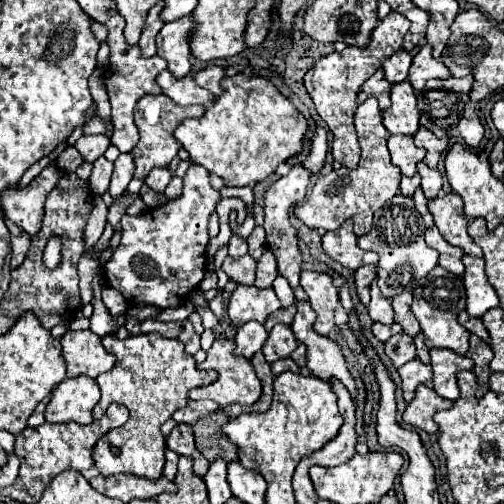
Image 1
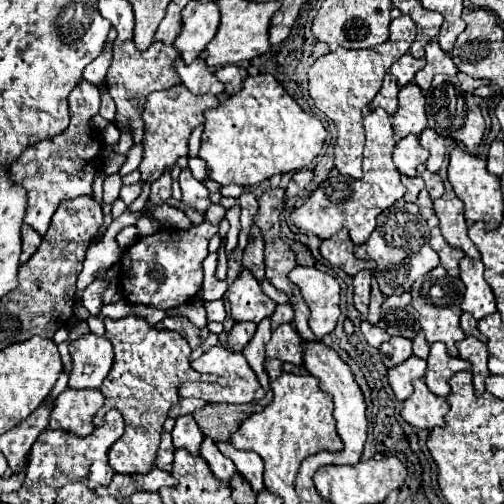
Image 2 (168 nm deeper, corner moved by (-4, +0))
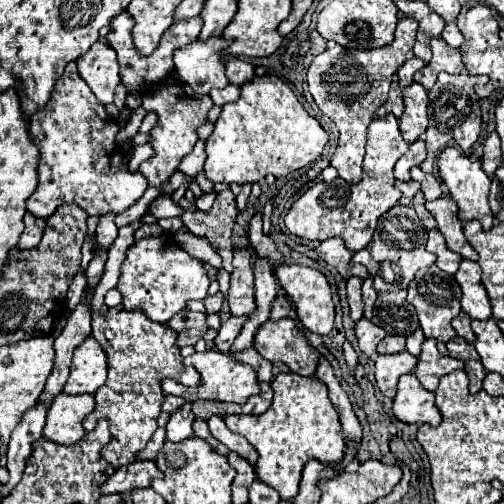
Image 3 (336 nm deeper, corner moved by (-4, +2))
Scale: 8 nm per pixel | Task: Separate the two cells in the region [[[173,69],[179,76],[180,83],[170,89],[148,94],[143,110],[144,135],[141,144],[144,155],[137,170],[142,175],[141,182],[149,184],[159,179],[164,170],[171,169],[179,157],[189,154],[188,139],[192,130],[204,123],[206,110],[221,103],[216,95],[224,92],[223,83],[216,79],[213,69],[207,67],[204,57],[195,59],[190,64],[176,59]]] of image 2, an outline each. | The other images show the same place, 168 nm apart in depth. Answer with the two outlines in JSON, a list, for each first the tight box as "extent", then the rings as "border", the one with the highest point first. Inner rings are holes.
[{"extent":[173,57,224,96],"border":[[[204,57],[195,59],[190,64],[185,64],[182,59],[176,59],[173,69],[179,76],[180,82],[193,94],[216,96],[224,92],[223,83],[216,79],[213,69],[207,67]]]},{"extent":[137,82,221,184],"border":[[[182,82],[173,85],[170,89],[148,94],[142,115],[144,135],[141,144],[144,147],[144,155],[137,169],[142,175],[141,182],[151,184],[160,178],[164,170],[171,169],[179,157],[189,154],[188,139],[192,130],[204,123],[204,113],[221,103],[218,100],[218,97],[209,94],[193,94]]]}]

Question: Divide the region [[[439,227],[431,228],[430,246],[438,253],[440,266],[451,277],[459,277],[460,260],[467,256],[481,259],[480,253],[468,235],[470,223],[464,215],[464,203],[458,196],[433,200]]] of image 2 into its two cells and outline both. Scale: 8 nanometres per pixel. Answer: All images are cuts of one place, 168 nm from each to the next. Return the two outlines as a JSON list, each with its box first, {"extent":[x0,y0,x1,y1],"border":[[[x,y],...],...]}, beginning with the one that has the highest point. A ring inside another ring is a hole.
[{"extent":[433,196,481,259],"border":[[[458,196],[433,200],[434,212],[439,220],[444,240],[451,247],[463,250],[465,256],[472,259],[481,259],[480,253],[468,235],[470,223],[464,215],[464,203]]]},{"extent":[430,227,465,277],"border":[[[439,227],[431,228],[430,232],[430,246],[438,253],[440,258],[440,266],[444,267],[448,275],[451,277],[459,277],[460,275],[460,260],[465,257],[463,250],[451,245],[444,240],[441,229]]]}]

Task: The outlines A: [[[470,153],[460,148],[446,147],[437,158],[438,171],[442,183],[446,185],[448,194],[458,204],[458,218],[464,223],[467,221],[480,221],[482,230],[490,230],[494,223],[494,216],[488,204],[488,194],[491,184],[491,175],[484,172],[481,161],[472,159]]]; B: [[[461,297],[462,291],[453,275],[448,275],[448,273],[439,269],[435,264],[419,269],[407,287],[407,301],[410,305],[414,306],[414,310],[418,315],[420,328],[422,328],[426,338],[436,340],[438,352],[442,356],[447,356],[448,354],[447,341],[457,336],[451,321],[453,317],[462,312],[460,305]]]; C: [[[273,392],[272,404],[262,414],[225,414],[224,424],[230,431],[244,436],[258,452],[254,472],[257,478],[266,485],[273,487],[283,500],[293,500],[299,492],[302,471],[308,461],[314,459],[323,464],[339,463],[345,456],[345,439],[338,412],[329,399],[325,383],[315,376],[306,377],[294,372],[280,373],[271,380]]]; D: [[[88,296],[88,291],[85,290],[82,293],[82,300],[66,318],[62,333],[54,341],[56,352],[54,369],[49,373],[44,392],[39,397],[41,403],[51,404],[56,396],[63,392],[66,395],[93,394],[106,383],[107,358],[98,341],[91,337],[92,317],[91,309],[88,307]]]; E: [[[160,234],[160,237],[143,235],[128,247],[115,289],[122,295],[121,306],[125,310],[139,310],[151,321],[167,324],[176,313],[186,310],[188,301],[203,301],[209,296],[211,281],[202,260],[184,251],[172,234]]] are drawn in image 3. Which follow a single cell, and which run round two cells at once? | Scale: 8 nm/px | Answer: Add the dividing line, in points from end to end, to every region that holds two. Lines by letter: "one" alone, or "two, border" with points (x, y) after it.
A: one
B: one
C: one
D: two, border (90, 337), (86, 338), (72, 352), (68, 375), (62, 387), (63, 391)
E: one

